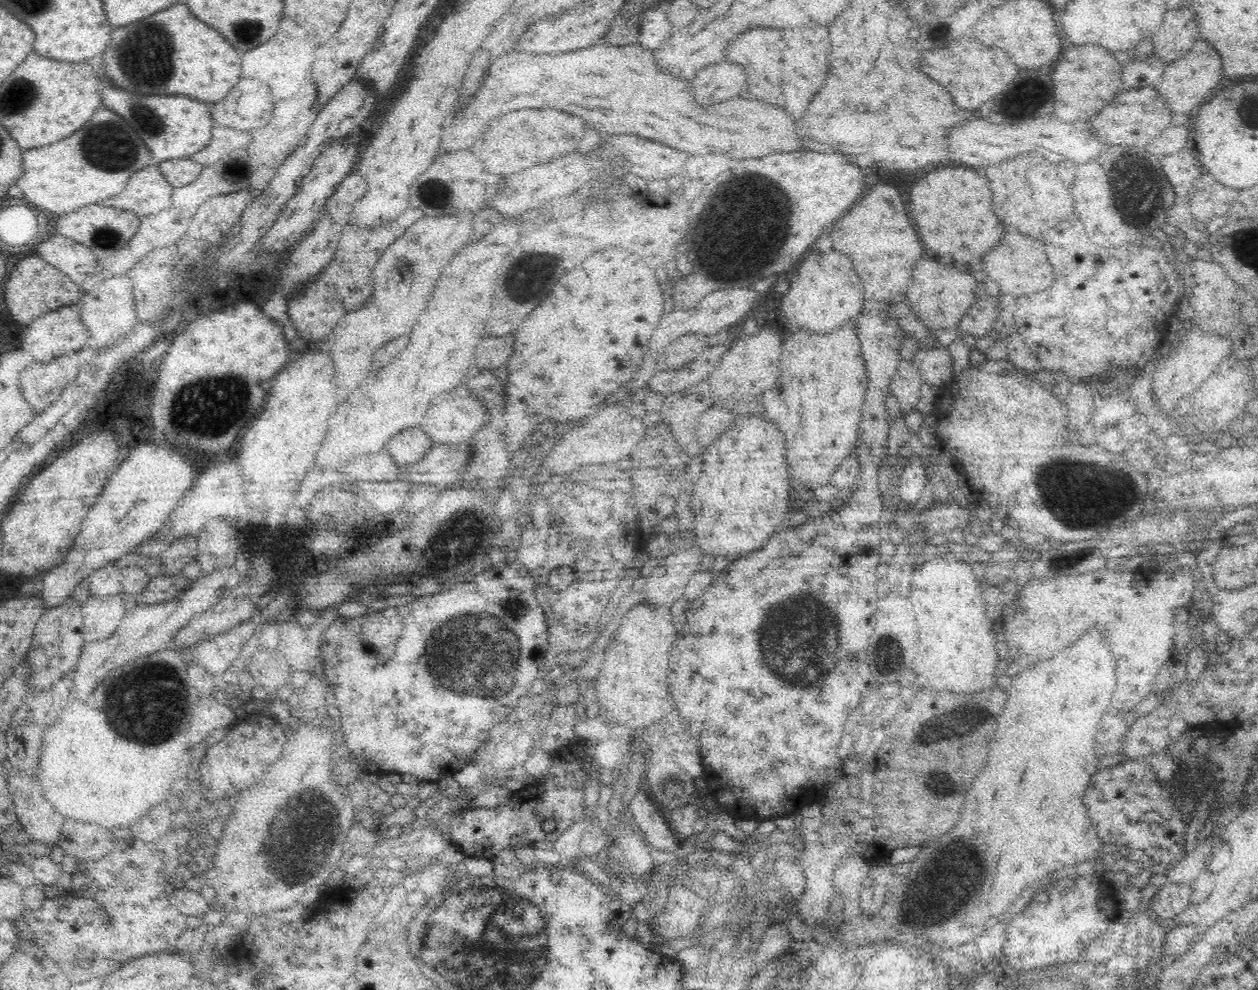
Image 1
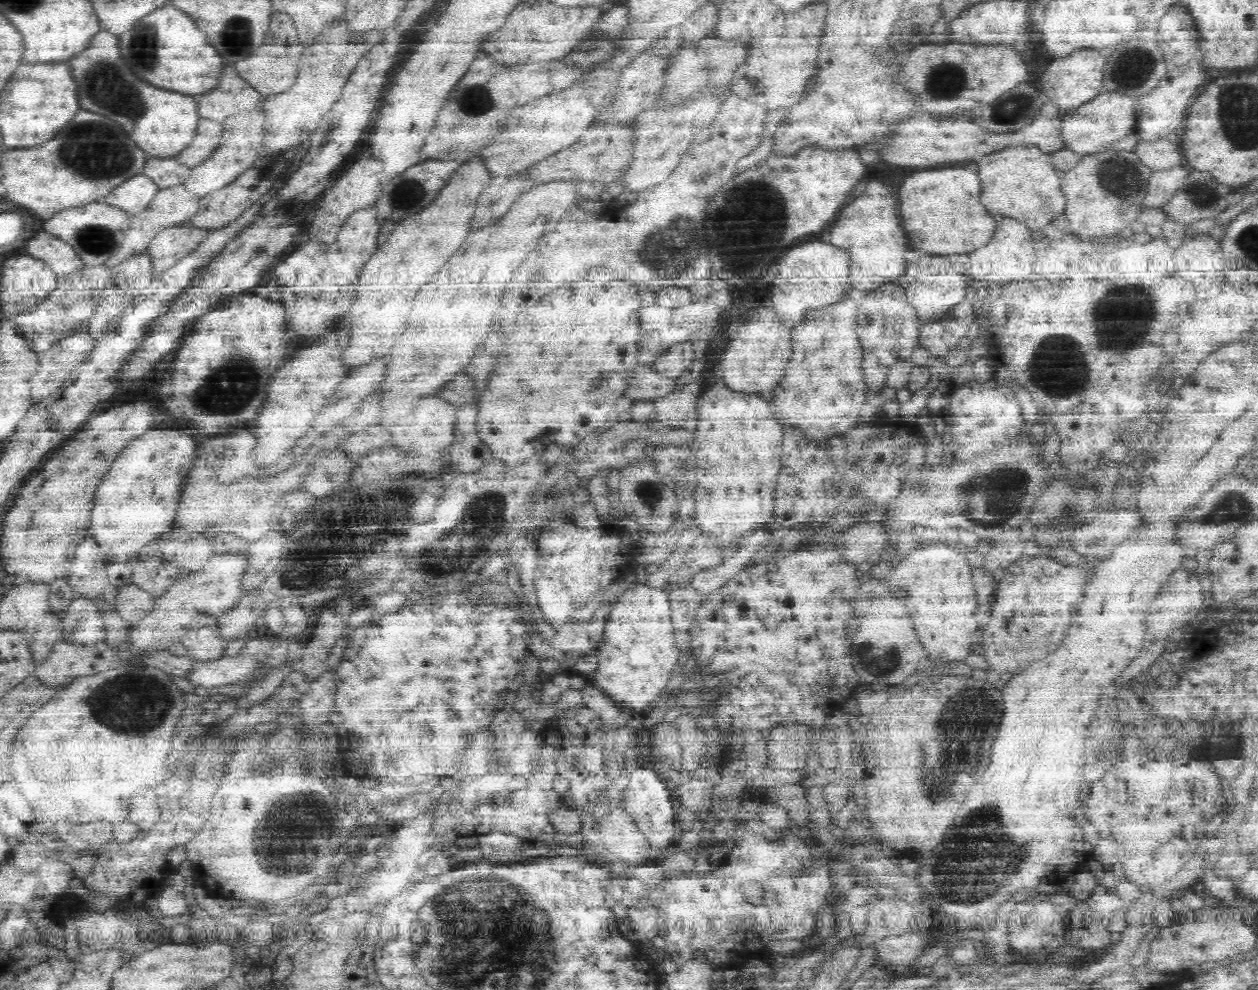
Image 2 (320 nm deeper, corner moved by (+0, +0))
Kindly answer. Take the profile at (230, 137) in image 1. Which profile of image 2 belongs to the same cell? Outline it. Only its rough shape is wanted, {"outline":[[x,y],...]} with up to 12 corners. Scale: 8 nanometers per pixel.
{"outline":[[201,118],[190,146],[175,156],[189,167],[204,162],[221,143],[222,124]]}

